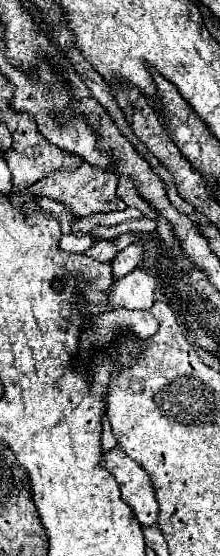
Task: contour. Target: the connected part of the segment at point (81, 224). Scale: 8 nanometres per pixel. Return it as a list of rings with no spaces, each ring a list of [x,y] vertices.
[[[126,208],[122,212],[98,212],[98,214],[90,214],[90,216],[74,216],[74,224],[72,224],[72,232],[78,234],[86,234],[96,226],[114,226],[120,222],[128,222],[128,220],[136,220],[142,218],[142,212],[136,208]]]

